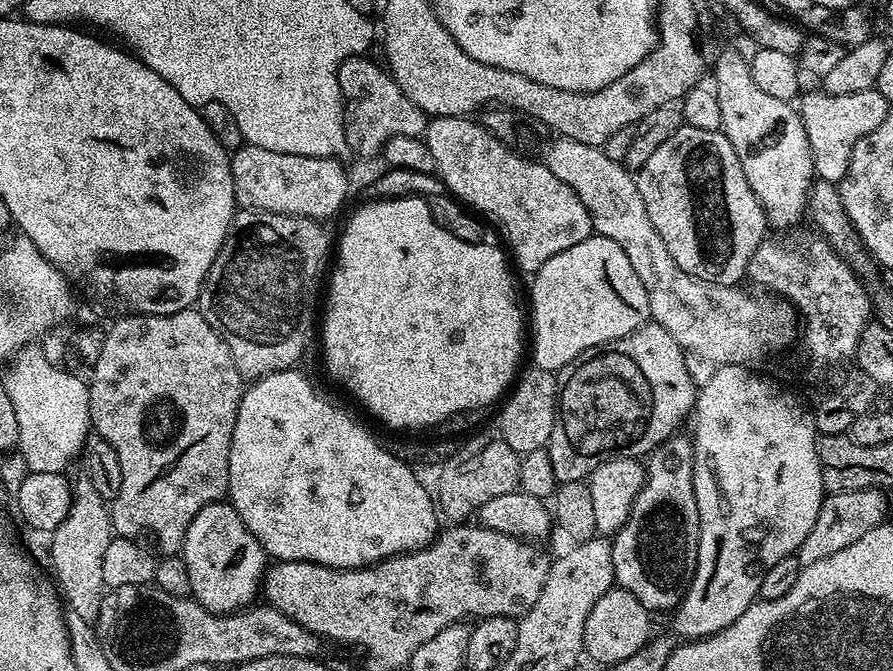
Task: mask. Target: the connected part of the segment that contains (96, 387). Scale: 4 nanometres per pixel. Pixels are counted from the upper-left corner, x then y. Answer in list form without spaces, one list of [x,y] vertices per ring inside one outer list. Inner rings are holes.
[[[184,309],[170,315],[124,314],[117,320],[120,321],[104,333],[101,353],[90,368],[92,378],[88,385],[91,427],[102,428],[102,434],[110,434],[110,438],[116,440],[114,446],[118,446],[121,489],[110,501],[112,530],[117,536],[137,540],[160,556],[174,556],[183,549],[186,530],[190,522],[194,522],[194,514],[198,514],[202,506],[221,503],[227,497],[230,442],[234,438],[236,411],[242,395],[242,377],[230,354],[230,346],[226,346],[210,322],[202,318],[199,309]],[[142,390],[148,390],[146,410],[140,410]],[[106,408],[114,408],[112,422],[116,422],[108,426],[108,430],[104,422]],[[128,418],[132,418],[134,430],[124,428]]]

